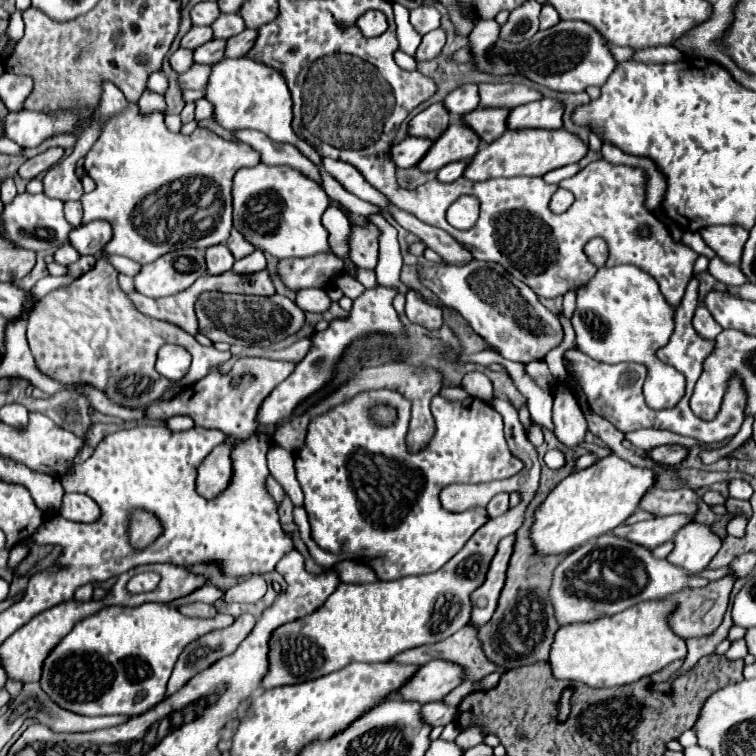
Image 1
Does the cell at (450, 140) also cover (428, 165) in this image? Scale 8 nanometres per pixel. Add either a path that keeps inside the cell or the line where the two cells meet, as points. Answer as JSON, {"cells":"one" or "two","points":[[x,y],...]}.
{"cells":"one","points":[[438,150]]}

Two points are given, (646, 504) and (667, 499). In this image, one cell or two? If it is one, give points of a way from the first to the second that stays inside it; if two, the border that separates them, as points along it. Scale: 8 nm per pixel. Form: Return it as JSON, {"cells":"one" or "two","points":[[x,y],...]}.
{"cells":"one","points":[[657,494]]}

